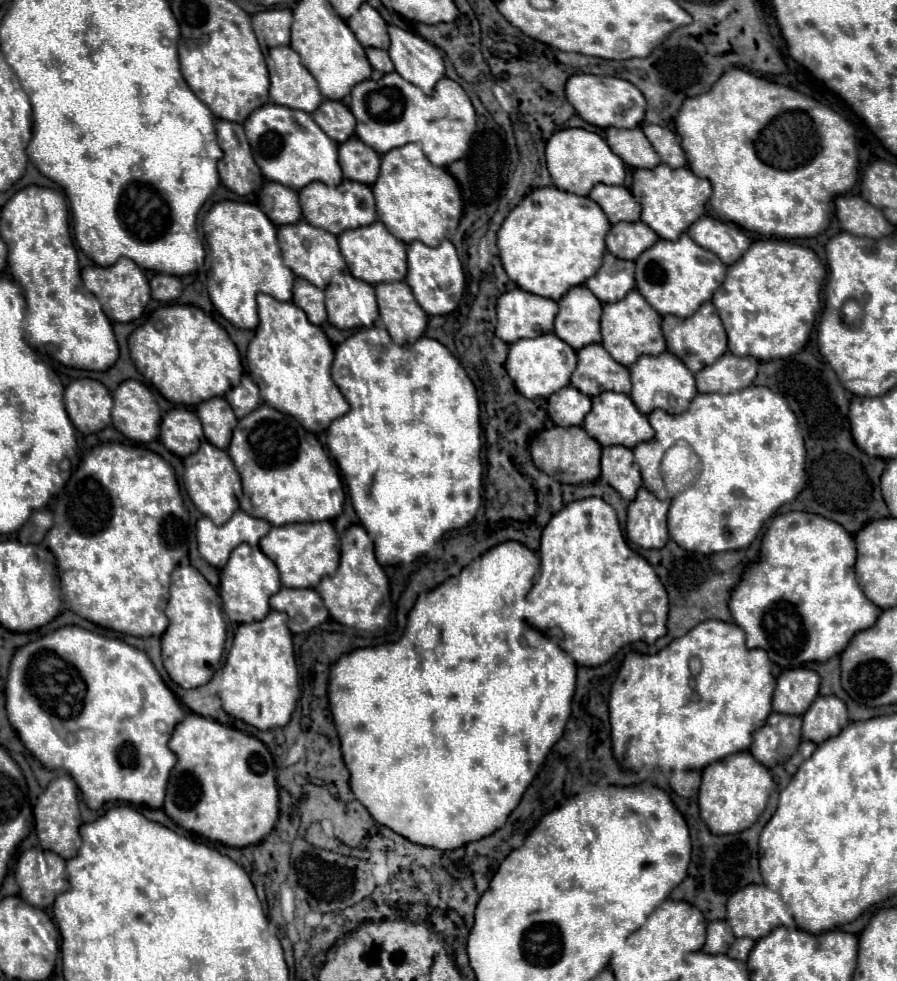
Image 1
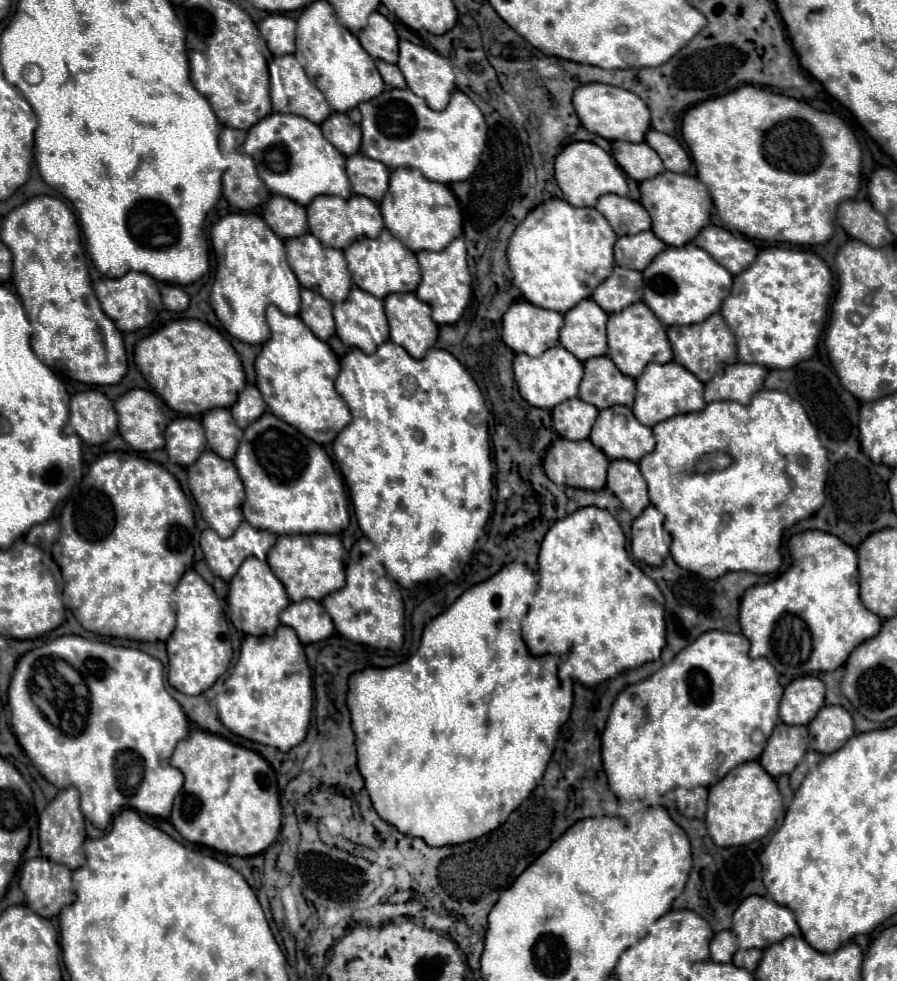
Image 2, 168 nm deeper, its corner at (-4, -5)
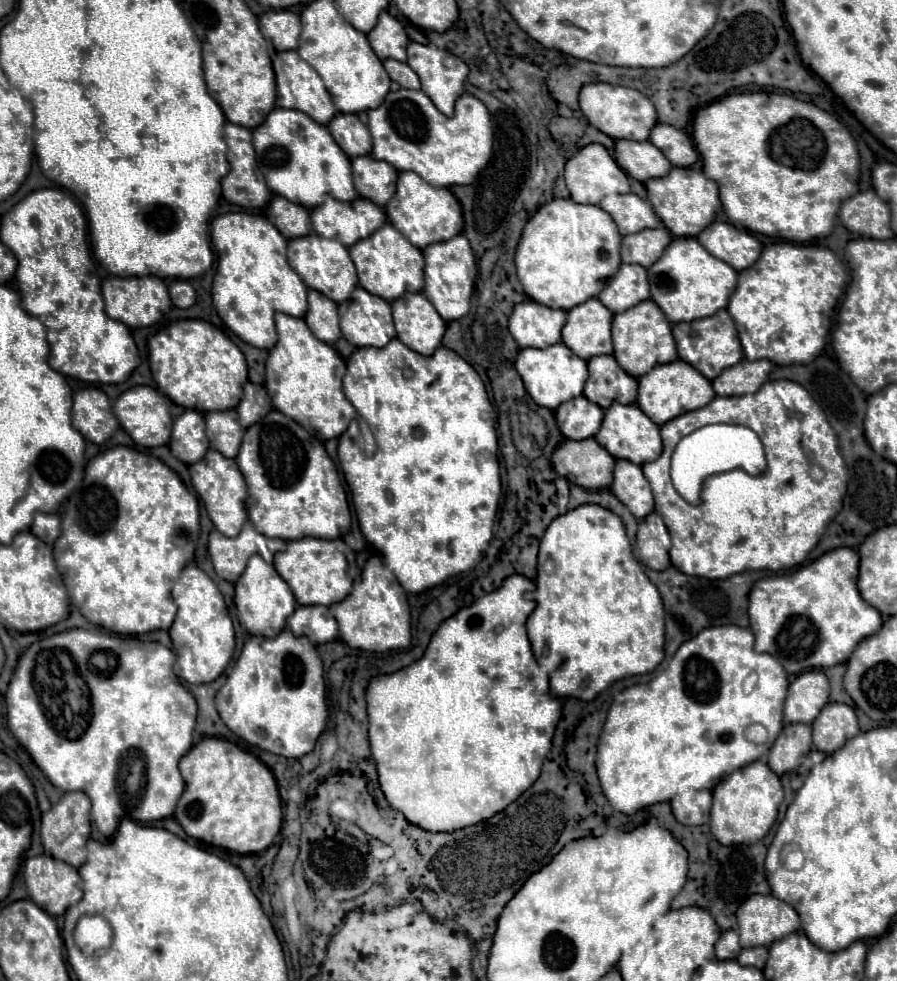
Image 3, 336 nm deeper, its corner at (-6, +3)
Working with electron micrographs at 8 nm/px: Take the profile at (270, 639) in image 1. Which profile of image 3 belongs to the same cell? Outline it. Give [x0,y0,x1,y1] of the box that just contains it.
[216,629,328,757]

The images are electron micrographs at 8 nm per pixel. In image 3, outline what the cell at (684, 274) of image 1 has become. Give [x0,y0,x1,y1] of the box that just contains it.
[648,239,738,323]

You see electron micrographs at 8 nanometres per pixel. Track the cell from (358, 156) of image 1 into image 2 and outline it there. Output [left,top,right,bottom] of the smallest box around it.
[346,153,390,203]

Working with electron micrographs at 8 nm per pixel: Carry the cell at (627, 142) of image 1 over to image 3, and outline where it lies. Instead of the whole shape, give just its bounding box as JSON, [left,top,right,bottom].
[614,139,672,183]

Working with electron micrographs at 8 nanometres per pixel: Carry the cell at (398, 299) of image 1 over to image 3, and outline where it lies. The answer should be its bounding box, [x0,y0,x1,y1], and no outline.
[390,293,446,355]

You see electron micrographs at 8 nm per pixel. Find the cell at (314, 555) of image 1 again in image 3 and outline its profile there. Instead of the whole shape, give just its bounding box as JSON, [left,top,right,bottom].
[274,537,358,605]

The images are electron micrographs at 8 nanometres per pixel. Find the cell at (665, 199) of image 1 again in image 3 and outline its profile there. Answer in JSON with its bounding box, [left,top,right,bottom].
[644,167,720,237]

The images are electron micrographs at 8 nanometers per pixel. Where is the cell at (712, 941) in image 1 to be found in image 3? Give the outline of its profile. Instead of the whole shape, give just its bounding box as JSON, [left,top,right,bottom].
[716,931,740,959]

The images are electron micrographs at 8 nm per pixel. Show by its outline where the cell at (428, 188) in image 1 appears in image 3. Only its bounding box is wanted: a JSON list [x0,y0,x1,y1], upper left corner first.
[384,171,462,249]

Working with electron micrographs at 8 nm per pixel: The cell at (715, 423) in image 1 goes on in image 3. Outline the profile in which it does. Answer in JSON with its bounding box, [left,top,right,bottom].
[642,379,848,579]

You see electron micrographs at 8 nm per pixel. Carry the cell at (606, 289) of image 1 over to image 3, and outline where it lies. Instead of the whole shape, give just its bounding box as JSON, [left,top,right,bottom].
[598,263,650,313]

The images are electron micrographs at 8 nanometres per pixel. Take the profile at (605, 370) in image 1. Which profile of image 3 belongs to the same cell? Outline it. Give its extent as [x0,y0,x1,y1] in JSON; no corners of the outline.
[584,355,638,409]

